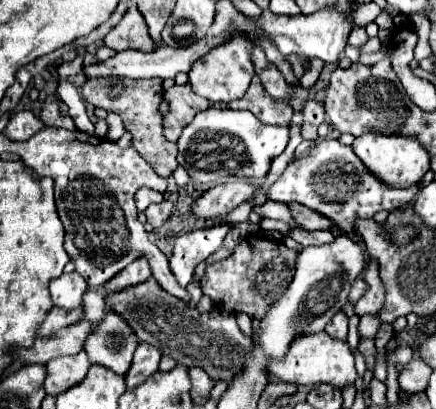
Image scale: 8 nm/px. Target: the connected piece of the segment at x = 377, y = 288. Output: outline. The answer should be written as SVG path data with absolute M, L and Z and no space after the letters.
M365 274L365 282L367 282L367 292L355 304L357 316L377 314L383 308L383 302L385 302L385 286L381 282L381 276Z

